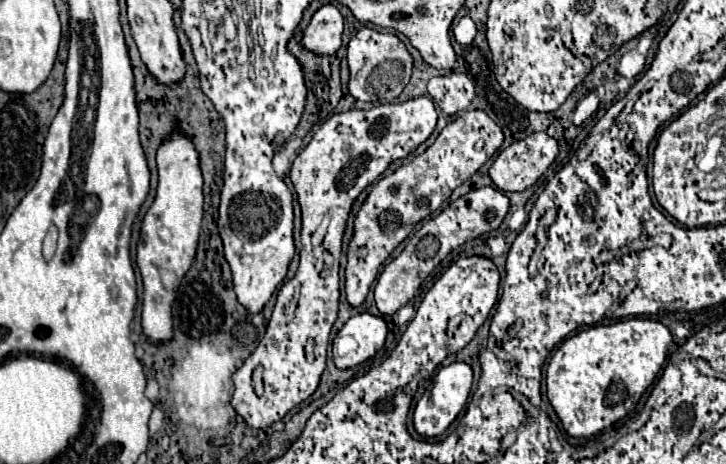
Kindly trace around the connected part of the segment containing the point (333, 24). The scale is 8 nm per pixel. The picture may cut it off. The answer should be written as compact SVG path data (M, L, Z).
M322 5L306 29L302 31L300 45L316 55L334 55L342 47L344 19L336 5Z

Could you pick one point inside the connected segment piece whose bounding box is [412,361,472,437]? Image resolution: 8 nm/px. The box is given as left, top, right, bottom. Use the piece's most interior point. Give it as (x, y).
(450, 387)

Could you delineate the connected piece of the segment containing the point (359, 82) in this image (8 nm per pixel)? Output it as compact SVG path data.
M364 27L348 43L348 67L350 67L350 83L348 83L350 95L360 101L370 101L378 105L390 103L404 91L404 87L410 81L412 57L396 35L378 33L370 27Z

